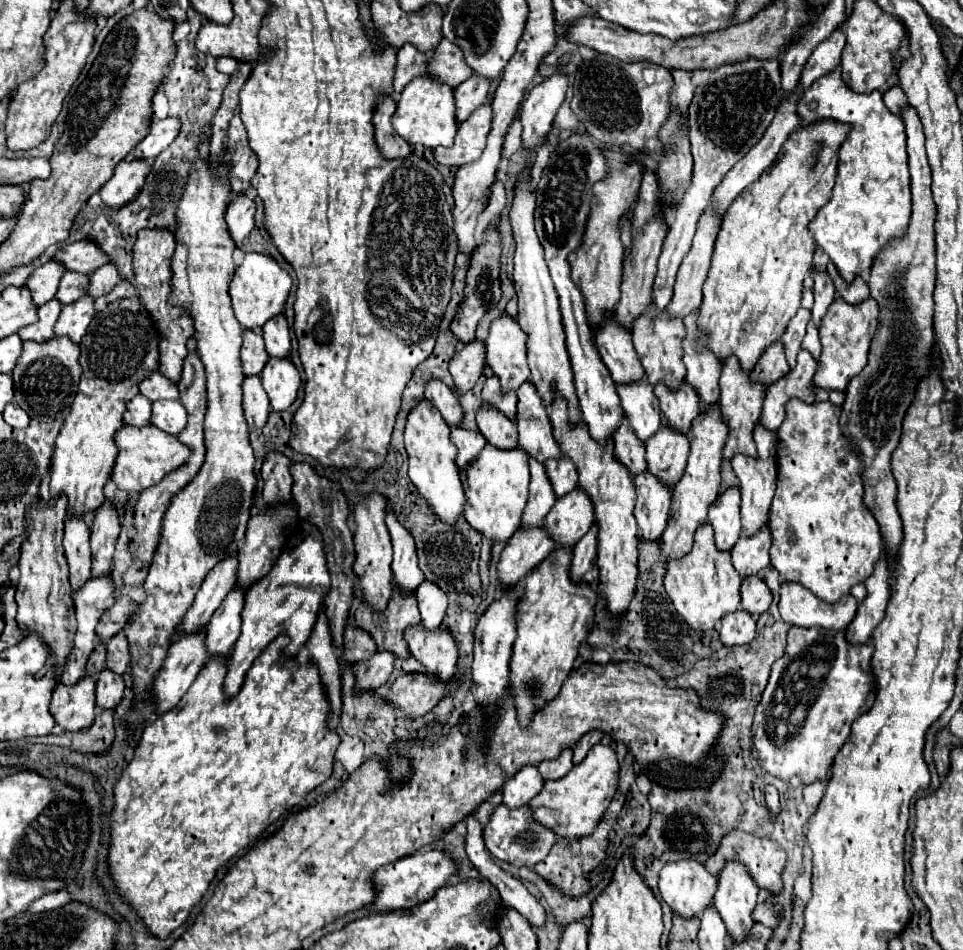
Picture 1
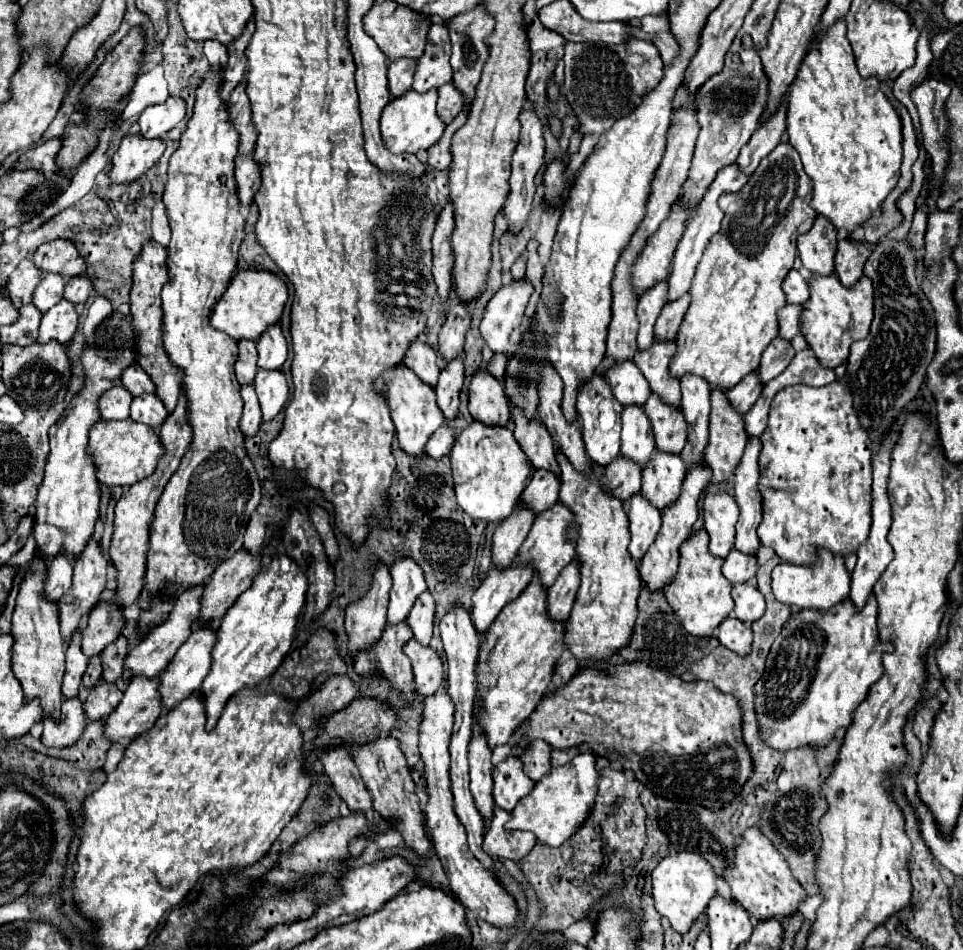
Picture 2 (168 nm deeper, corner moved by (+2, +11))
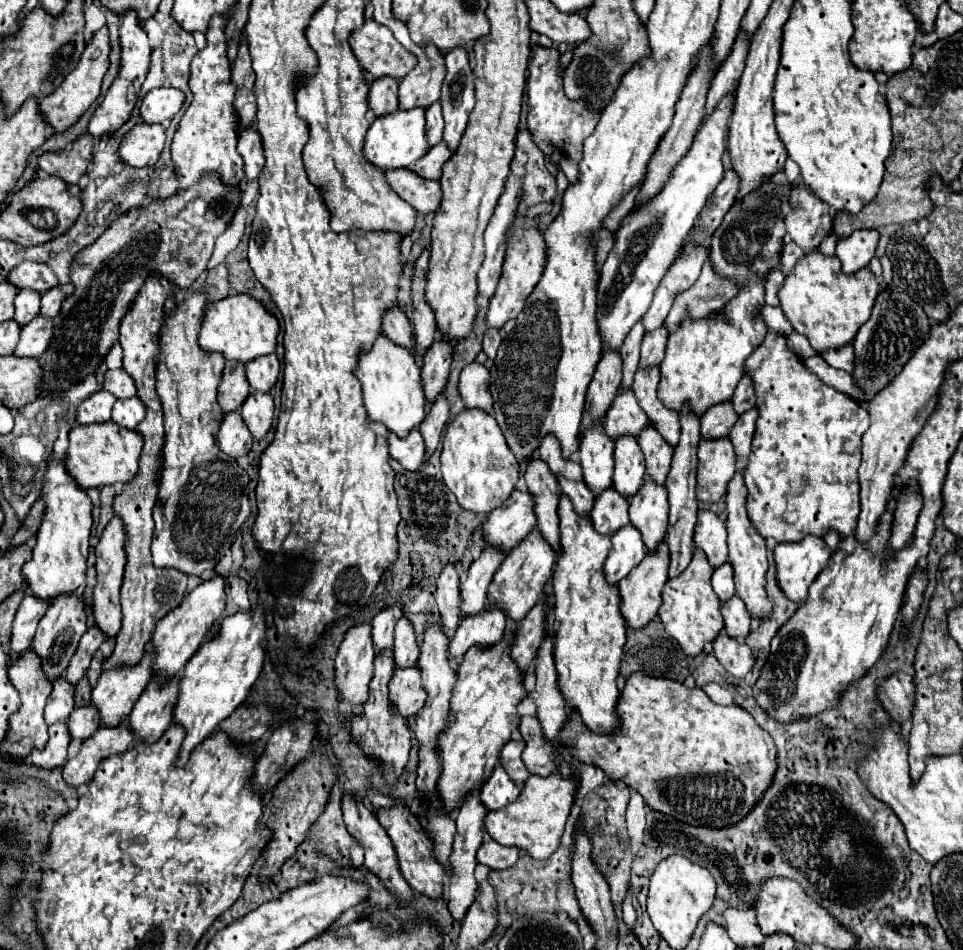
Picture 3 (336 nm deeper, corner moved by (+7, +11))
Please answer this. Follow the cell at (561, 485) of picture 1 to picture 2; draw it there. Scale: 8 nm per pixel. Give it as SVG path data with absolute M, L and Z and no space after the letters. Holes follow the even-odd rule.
M536 469L532 481L522 493L522 501L526 501L536 513L542 509L550 509L558 501L558 489L560 489L560 477L546 469Z

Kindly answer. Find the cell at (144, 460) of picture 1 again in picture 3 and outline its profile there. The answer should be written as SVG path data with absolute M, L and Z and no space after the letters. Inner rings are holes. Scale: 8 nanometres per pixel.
M113 421L75 425L69 431L69 449L65 455L65 469L81 489L105 487L113 483L129 483L139 469L139 453L143 437L137 431L123 429Z

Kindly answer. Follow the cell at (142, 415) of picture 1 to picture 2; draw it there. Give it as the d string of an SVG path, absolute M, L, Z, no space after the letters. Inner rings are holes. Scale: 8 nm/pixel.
M122 385L112 387L100 399L100 415L102 419L128 419L130 417L130 401L134 397Z

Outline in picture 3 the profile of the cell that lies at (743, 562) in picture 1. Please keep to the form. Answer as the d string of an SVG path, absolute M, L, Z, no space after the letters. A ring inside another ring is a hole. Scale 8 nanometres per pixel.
M729 563L717 567L713 571L713 577L711 577L711 585L713 585L713 591L715 595L719 597L721 603L725 603L729 597L735 595L735 587L733 587L733 569Z

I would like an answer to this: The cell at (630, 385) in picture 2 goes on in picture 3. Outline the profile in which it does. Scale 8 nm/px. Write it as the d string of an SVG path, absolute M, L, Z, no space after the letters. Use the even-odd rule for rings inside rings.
M619 389L617 399L605 415L605 433L611 441L619 437L639 437L639 433L649 425L643 409L637 403L637 397L631 389Z

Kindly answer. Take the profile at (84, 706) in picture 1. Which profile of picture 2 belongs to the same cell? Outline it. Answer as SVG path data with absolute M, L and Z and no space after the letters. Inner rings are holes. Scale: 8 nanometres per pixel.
M72 697L72 701L62 701L62 715L60 721L54 721L52 717L44 717L44 733L42 743L46 747L66 747L78 741L86 727L86 713L82 709L82 701L78 697Z

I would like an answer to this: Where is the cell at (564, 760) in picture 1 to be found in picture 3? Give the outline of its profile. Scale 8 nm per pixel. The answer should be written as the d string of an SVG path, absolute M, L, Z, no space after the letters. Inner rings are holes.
M509 741L505 743L503 751L501 751L501 757L499 757L499 763L503 765L503 769L509 773L509 777L517 783L517 781L525 781L529 777L529 771L525 769L523 761L521 761L521 753L525 749L525 743L523 741Z

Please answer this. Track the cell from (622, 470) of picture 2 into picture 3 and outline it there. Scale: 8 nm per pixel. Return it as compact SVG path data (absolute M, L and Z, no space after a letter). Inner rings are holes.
M615 489L603 491L595 499L595 507L591 511L593 527L601 535L613 535L617 529L629 523L627 509L629 509L629 501L623 495L619 495Z

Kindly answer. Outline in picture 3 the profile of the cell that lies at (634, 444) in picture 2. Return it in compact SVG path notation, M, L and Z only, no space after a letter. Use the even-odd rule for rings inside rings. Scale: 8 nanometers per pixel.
M621 437L615 441L615 475L613 487L623 497L631 499L637 495L645 479L645 461L641 457L641 449L633 437Z

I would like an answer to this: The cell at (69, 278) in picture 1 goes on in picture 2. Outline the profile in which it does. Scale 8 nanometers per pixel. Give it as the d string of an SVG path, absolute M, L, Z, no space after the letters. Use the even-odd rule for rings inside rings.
M46 273L44 279L42 279L42 283L34 291L32 303L42 313L46 313L52 305L56 305L58 301L64 299L64 287L66 287L66 279L58 277L58 273Z

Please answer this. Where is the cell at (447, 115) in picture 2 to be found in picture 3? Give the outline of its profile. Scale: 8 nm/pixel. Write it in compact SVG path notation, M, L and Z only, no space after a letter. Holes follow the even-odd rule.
M435 103L429 107L427 111L427 141L429 141L429 147L431 145L437 145L441 141L441 135L443 135L443 117L441 117L441 105Z

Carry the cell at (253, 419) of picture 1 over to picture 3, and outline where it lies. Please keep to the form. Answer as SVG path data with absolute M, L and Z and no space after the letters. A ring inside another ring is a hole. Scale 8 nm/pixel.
M233 411L229 415L225 415L221 429L217 433L217 445L223 453L227 453L231 459L239 459L243 455L249 453L251 449L251 433L245 427L239 411Z

